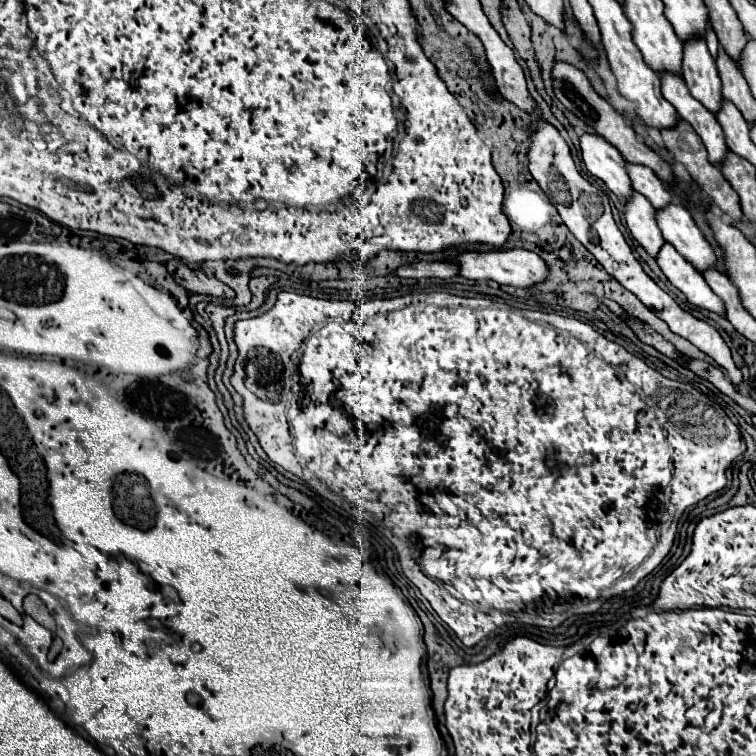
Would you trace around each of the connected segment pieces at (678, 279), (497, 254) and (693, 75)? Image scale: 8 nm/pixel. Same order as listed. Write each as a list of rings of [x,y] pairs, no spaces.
[[[667,243],[659,251],[657,263],[667,279],[687,297],[691,305],[713,311],[717,315],[725,315],[725,303],[711,291],[701,273],[697,273],[697,269],[693,269],[691,263],[687,263],[685,257],[675,251],[673,245]]]
[[[493,249],[493,251],[463,251],[461,255],[449,259],[449,263],[459,265],[459,275],[471,281],[479,279],[491,279],[499,285],[513,285],[513,287],[531,287],[545,279],[547,267],[545,261],[539,259],[533,251],[525,249]]]
[[[685,43],[683,79],[691,95],[711,113],[719,113],[723,105],[721,79],[705,43]]]

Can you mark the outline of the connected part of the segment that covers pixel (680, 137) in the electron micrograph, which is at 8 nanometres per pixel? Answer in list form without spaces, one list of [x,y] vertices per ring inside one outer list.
[[[679,121],[677,129],[661,131],[661,135],[663,135],[663,141],[665,141],[667,151],[671,151],[671,155],[673,155],[675,161],[679,161],[679,163],[685,165],[685,169],[689,171],[691,179],[699,185],[699,189],[701,189],[703,193],[707,193],[707,195],[711,197],[711,201],[713,201],[723,213],[727,213],[731,219],[735,219],[735,221],[741,219],[743,213],[741,213],[741,205],[739,205],[739,195],[737,195],[737,193],[733,191],[733,187],[725,181],[725,177],[721,175],[721,171],[719,171],[717,167],[713,167],[713,165],[707,163],[707,159],[705,159],[705,145],[701,143],[701,139],[697,139],[697,133],[693,131],[693,127],[689,127],[689,123],[685,123],[685,121]]]

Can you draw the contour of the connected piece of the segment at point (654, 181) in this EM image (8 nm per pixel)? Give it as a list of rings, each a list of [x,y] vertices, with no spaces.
[[[627,163],[627,171],[629,171],[629,177],[631,177],[633,189],[635,189],[635,191],[641,191],[641,195],[645,195],[655,209],[663,209],[663,207],[667,207],[667,205],[673,201],[671,193],[665,191],[663,183],[661,183],[661,181],[657,179],[657,175],[655,175],[653,171],[649,171],[647,167],[629,165],[629,163]]]

